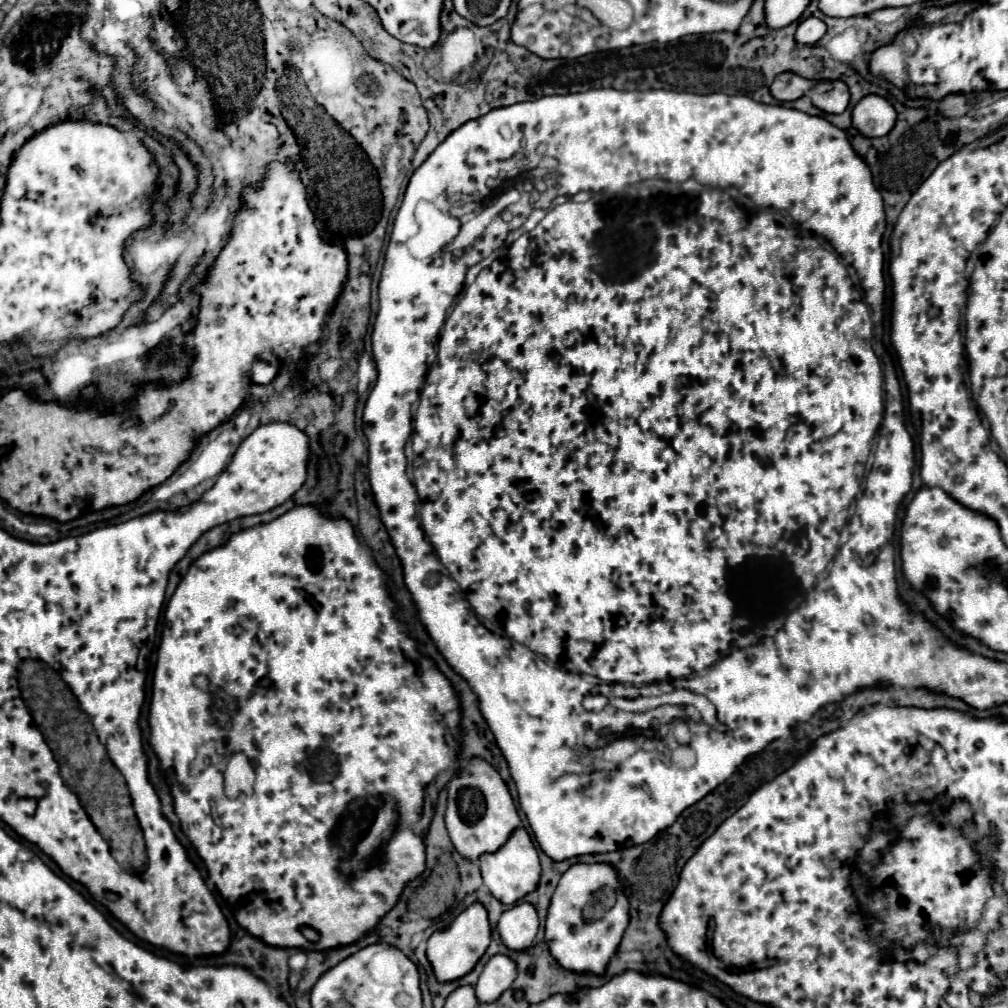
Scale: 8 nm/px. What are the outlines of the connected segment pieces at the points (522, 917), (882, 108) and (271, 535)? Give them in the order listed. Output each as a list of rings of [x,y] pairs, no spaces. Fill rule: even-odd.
[[[516,903],[506,909],[498,921],[498,931],[508,949],[528,949],[538,933],[538,913],[532,903]]]
[[[866,95],[852,111],[852,123],[866,137],[884,137],[896,121],[896,109],[882,95]]]
[[[304,505],[304,507],[296,507],[296,509],[290,509],[290,511],[288,511],[288,513],[284,513],[284,515],[282,515],[282,517],[278,517],[278,519],[274,519],[274,521],[270,521],[270,523],[266,523],[266,525],[256,525],[256,527],[252,527],[252,529],[244,529],[244,531],[240,531],[240,533],[236,533],[236,535],[232,535],[232,537],[230,537],[230,539],[228,539],[228,543],[226,543],[226,545],[222,545],[222,547],[218,547],[218,549],[212,549],[212,551],[208,551],[208,553],[204,553],[204,555],[202,555],[202,557],[198,557],[198,559],[196,559],[196,561],[194,561],[194,563],[192,563],[192,565],[190,565],[190,569],[188,569],[188,573],[186,573],[186,575],[184,575],[184,579],[182,579],[182,581],[180,581],[180,585],[178,585],[178,587],[176,587],[176,591],[174,591],[174,595],[172,595],[172,599],[170,599],[170,603],[168,603],[168,607],[166,607],[166,613],[164,613],[164,617],[166,617],[166,621],[168,621],[168,627],[166,627],[166,629],[164,629],[164,631],[162,631],[162,641],[160,641],[160,647],[158,647],[158,661],[156,661],[156,669],[154,669],[154,687],[152,687],[152,701],[150,701],[150,719],[148,719],[148,721],[150,721],[150,743],[152,743],[152,747],[154,747],[154,751],[156,751],[156,755],[158,755],[158,759],[160,759],[160,765],[162,765],[162,767],[164,767],[164,769],[172,769],[172,771],[174,771],[174,773],[176,773],[176,783],[174,783],[174,785],[172,785],[172,797],[174,797],[174,811],[176,811],[176,815],[178,815],[178,819],[180,819],[180,823],[182,823],[182,831],[184,831],[184,833],[186,833],[186,837],[188,837],[188,839],[190,839],[190,841],[192,841],[192,845],[194,845],[194,847],[196,847],[196,851],[198,851],[198,855],[200,855],[200,857],[202,857],[202,859],[204,859],[204,865],[206,865],[206,869],[208,869],[208,879],[210,879],[210,881],[212,881],[212,883],[214,883],[214,885],[216,885],[216,887],[218,887],[218,891],[220,891],[220,895],[224,895],[224,899],[226,899],[226,901],[228,901],[228,903],[230,903],[230,905],[238,905],[238,923],[240,923],[240,927],[244,927],[244,929],[246,929],[246,931],[248,931],[248,933],[252,933],[252,935],[254,935],[254,937],[260,937],[260,941],[264,941],[264,943],[266,943],[266,945],[272,945],[272,947],[298,947],[298,949],[332,949],[332,945],[348,945],[348,943],[352,943],[352,941],[358,941],[358,939],[360,939],[360,937],[362,937],[362,935],[364,935],[364,933],[366,933],[366,931],[368,931],[368,929],[374,929],[374,927],[376,927],[376,921],[380,921],[380,917],[384,917],[384,913],[386,913],[386,911],[388,911],[388,909],[392,909],[392,905],[394,905],[394,903],[396,903],[396,899],[398,899],[398,895],[400,895],[400,893],[402,893],[402,887],[404,887],[404,885],[406,885],[406,883],[408,883],[408,881],[412,881],[412,879],[414,879],[414,877],[418,877],[418,875],[420,875],[420,873],[422,873],[422,871],[424,871],[424,867],[426,867],[426,863],[424,863],[424,843],[422,843],[422,845],[420,845],[420,839],[422,839],[422,837],[420,837],[420,835],[416,835],[416,833],[412,833],[412,829],[411,829],[411,825],[412,825],[412,824],[414,824],[414,823],[416,823],[416,822],[417,822],[417,821],[418,821],[418,820],[419,820],[419,819],[420,819],[420,817],[421,817],[421,809],[422,809],[422,795],[424,795],[424,789],[426,789],[426,787],[432,787],[432,789],[434,789],[434,801],[436,801],[436,797],[438,797],[438,791],[440,791],[440,789],[442,789],[442,787],[444,787],[444,785],[446,785],[446,783],[448,783],[448,781],[450,781],[450,779],[452,779],[452,777],[454,777],[454,775],[456,775],[456,773],[458,773],[458,769],[460,769],[460,765],[458,765],[458,749],[460,749],[460,705],[458,705],[458,697],[456,697],[456,693],[454,693],[454,689],[452,689],[452,685],[450,685],[450,681],[448,681],[448,679],[446,679],[446,677],[444,677],[444,675],[442,675],[442,673],[440,673],[440,671],[438,671],[438,669],[436,669],[436,665],[434,665],[434,663],[432,663],[432,661],[430,661],[430,659],[426,659],[426,657],[422,657],[422,673],[420,673],[420,675],[418,675],[418,671],[416,671],[416,663],[414,663],[414,661],[418,661],[418,659],[420,659],[420,655],[418,655],[418,653],[416,653],[416,643],[414,643],[414,641],[412,641],[412,639],[410,639],[410,641],[408,641],[408,635],[406,635],[406,633],[402,633],[402,631],[400,631],[400,627],[398,627],[398,621],[396,621],[396,619],[394,619],[394,613],[392,613],[392,607],[394,607],[394,605],[392,605],[392,601],[390,601],[390,597],[388,597],[388,593],[386,593],[386,587],[384,587],[384,573],[382,573],[382,571],[380,571],[380,569],[378,569],[378,567],[376,567],[376,565],[374,565],[374,563],[372,563],[372,555],[370,555],[370,551],[368,551],[368,547],[366,547],[366,545],[364,545],[364,543],[360,543],[360,541],[358,541],[358,539],[356,539],[356,535],[354,535],[354,529],[352,529],[352,525],[348,525],[348,521],[332,521],[332,519],[326,519],[326,517],[322,517],[322,515],[320,515],[320,513],[318,513],[318,509],[316,509],[316,507],[310,507],[310,505]],[[214,661],[234,661],[234,669],[238,669],[238,681],[242,681],[242,683],[238,683],[238,691],[236,691],[236,693],[238,693],[238,695],[234,695],[234,697],[238,697],[238,713],[236,713],[236,715],[234,715],[234,723],[232,723],[232,727],[230,727],[230,731],[226,731],[226,729],[224,729],[224,727],[222,727],[222,725],[216,725],[216,723],[214,723],[214,719],[212,719],[212,701],[214,701],[214,697],[212,697],[212,693],[210,693],[210,691],[204,691],[204,689],[200,689],[200,687],[196,687],[196,685],[194,685],[194,677],[196,677],[196,675],[200,675],[200,673],[208,673],[208,671],[206,671],[206,669],[212,669],[212,673],[214,673]],[[210,741],[214,741],[214,743],[216,743],[216,745],[218,745],[218,747],[220,747],[220,745],[222,745],[222,751],[242,751],[242,753],[246,753],[246,757],[250,757],[250,763],[252,763],[252,767],[254,767],[254,771],[256,771],[256,783],[254,783],[254,793],[252,793],[252,795],[240,795],[240,797],[238,797],[238,799],[234,799],[234,801],[232,801],[232,799],[228,799],[228,797],[224,797],[224,793],[222,793],[222,763],[216,763],[216,765],[206,765],[206,767],[202,767],[202,771],[200,771],[200,773],[192,773],[192,763],[194,763],[194,759],[196,759],[196,749],[198,749],[198,747],[202,747],[202,745],[206,745],[206,743],[210,743]],[[360,795],[390,795],[390,797],[392,797],[392,799],[396,799],[396,803],[398,803],[398,805],[396,805],[396,810],[397,810],[397,811],[398,811],[398,813],[399,813],[399,814],[400,814],[400,817],[401,817],[401,821],[400,821],[400,824],[401,824],[401,825],[400,825],[400,830],[398,830],[398,832],[397,832],[397,834],[396,834],[396,835],[394,835],[394,839],[392,839],[392,841],[390,841],[390,845],[388,845],[388,859],[382,859],[382,861],[380,861],[380,863],[374,863],[374,865],[372,865],[372,867],[368,867],[368,869],[362,869],[362,871],[360,871],[360,873],[358,873],[358,875],[354,875],[354,877],[346,877],[346,875],[344,875],[344,873],[342,873],[342,871],[340,871],[340,869],[338,869],[338,867],[337,867],[337,857],[338,857],[338,856],[339,856],[339,855],[338,855],[338,854],[337,854],[337,852],[336,852],[336,865],[334,865],[334,863],[332,863],[332,861],[330,861],[330,849],[332,849],[332,845],[334,845],[334,843],[332,843],[332,839],[330,839],[330,835],[332,835],[332,831],[334,831],[334,827],[336,827],[336,823],[338,823],[338,827],[336,827],[336,837],[338,837],[338,847],[340,847],[340,851],[342,851],[342,853],[344,853],[344,857],[348,857],[348,855],[350,855],[350,853],[352,853],[352,849],[354,849],[354,843],[356,843],[356,831],[366,831],[366,829],[362,829],[362,825],[368,825],[368,819],[366,819],[366,817],[368,817],[368,815],[362,815],[362,813],[358,813],[358,807],[356,807],[356,805],[354,805],[354,803],[352,803],[352,805],[348,805],[348,801],[352,801],[352,799],[356,799],[356,797],[360,797]],[[302,927],[312,927],[312,929],[316,929],[316,931],[318,931],[318,933],[320,933],[320,941],[318,941],[318,943],[310,943],[310,941],[308,941],[308,939],[306,939],[306,937],[304,937],[304,935],[302,935],[302,931],[300,931],[300,929],[302,929]]]

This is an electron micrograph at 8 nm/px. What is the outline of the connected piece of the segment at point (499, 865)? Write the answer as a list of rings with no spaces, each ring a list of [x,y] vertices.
[[[524,827],[514,829],[512,835],[508,837],[508,841],[498,851],[480,855],[478,865],[480,865],[484,885],[490,889],[490,893],[498,901],[502,901],[506,905],[512,905],[518,899],[522,899],[526,893],[534,891],[538,885],[538,879],[540,879],[540,859],[538,859],[536,847]]]

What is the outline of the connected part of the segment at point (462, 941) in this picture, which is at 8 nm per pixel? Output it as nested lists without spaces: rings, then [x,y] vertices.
[[[472,903],[468,909],[464,909],[454,921],[452,925],[448,925],[446,929],[438,929],[436,933],[432,933],[432,937],[428,939],[428,961],[432,963],[434,975],[438,981],[446,983],[446,981],[454,981],[464,977],[466,973],[472,971],[472,967],[480,961],[480,957],[484,955],[484,951],[490,945],[490,921],[488,921],[488,911],[482,903]]]

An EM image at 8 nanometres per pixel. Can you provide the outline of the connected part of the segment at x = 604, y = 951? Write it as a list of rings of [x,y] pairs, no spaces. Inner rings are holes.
[[[576,863],[562,877],[552,895],[552,903],[546,919],[546,943],[550,953],[564,965],[564,969],[576,969],[576,973],[596,973],[602,975],[610,957],[616,953],[616,947],[622,941],[624,929],[628,927],[628,897],[620,883],[618,871],[610,863]],[[602,887],[610,887],[616,891],[616,905],[598,921],[586,921],[582,917],[582,909],[588,903],[590,895]]]

